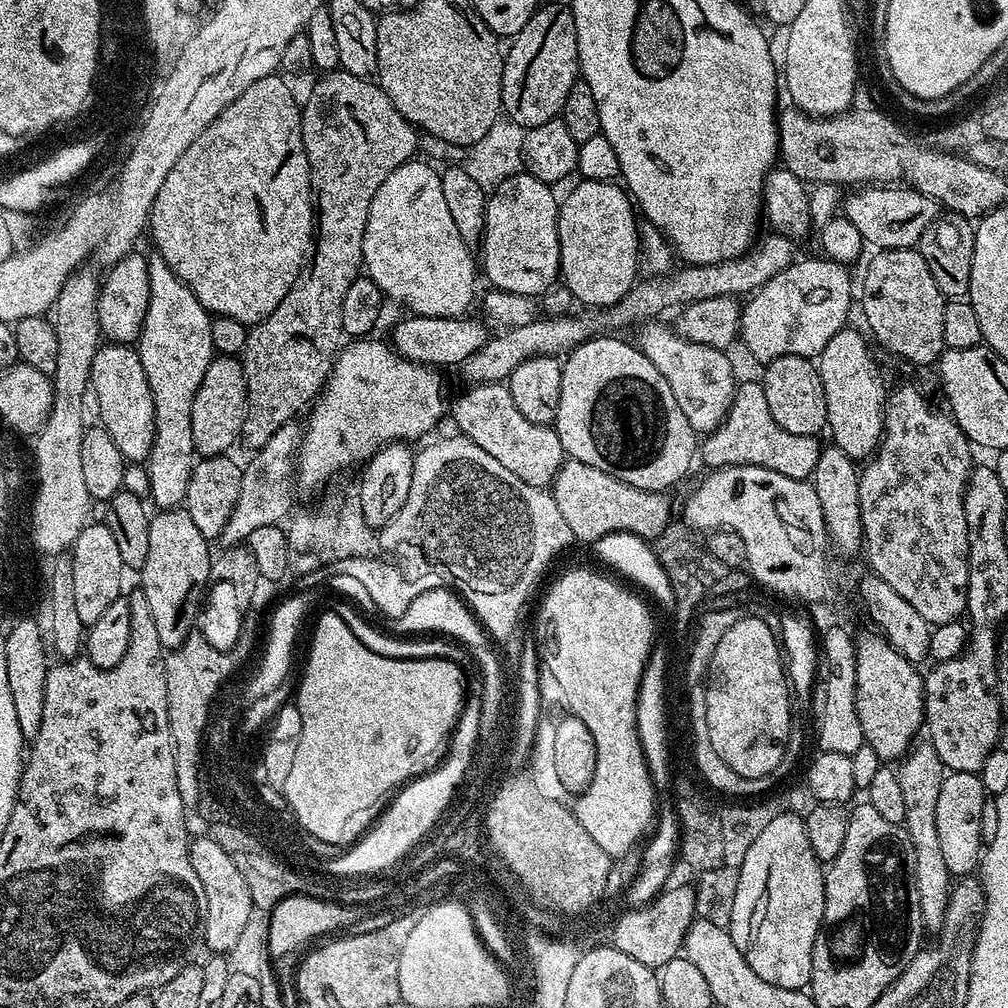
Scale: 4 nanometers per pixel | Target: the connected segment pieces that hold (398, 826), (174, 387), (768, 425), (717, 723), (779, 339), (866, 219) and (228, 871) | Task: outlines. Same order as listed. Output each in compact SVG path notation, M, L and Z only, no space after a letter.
M437 766L431 772L425 772L424 775L405 784L380 813L376 823L355 844L335 856L328 865L327 871L335 873L365 871L369 875L387 871L390 864L397 857L401 857L409 848L409 844L412 844L412 841L416 840L416 837L432 823L433 817L440 808L444 807L444 800L448 799L452 784L455 784L459 778L460 772L442 772Z
M148 256L150 278L150 302L146 306L146 318L140 331L138 351L142 370L146 370L146 382L154 400L156 433L148 452L148 488L157 509L175 508L185 503L188 483L194 463L194 434L192 433L192 407L198 394L198 386L206 374L206 366L214 358L210 342L212 316L194 298L194 294L166 266L161 256Z
M759 379L737 383L736 393L732 399L726 418L713 432L703 437L698 448L698 456L704 459L705 469L733 468L734 466L762 466L766 470L774 470L778 474L786 474L786 478L808 480L814 466L818 466L818 458L822 447L816 436L806 434L790 434L790 430L782 430L778 422L774 422L774 414L770 414L770 406L766 406L764 385Z
M744 614L740 621L726 630L714 656L709 659L703 690L706 694L706 726L717 757L726 762L731 770L750 779L769 775L779 769L784 760L784 747L790 743L788 731L793 707L778 636L771 632L759 615Z
M827 258L820 260L797 259L789 268L774 274L770 282L766 282L743 305L740 313L739 343L745 344L752 351L752 356L761 362L777 360L783 356L819 357L820 351L841 332L849 323L848 311L852 308L852 276L847 267L835 264Z
M864 186L842 204L842 215L850 222L858 234L862 234L865 245L873 249L913 248L919 245L922 230L930 226L941 215L942 209L934 198L915 192L907 186Z
M205 834L191 841L188 846L194 870L204 887L203 907L206 909L206 919L202 924L202 940L205 945L212 947L216 954L228 954L242 936L246 924L254 915L254 907L246 879L235 865L234 858L226 854L226 850L212 838Z

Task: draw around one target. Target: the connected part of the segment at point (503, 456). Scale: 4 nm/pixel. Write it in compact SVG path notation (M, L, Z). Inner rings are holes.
M507 383L499 384L478 384L468 388L469 392L464 392L456 400L456 405L451 405L450 412L454 414L454 420L459 428L459 433L485 450L492 458L497 459L506 470L512 474L517 474L518 478L532 485L535 488L549 487L556 479L557 471L563 464L566 453L558 438L556 431L549 425L536 424L524 418L518 411L518 406L514 406L514 398L510 398L510 390Z

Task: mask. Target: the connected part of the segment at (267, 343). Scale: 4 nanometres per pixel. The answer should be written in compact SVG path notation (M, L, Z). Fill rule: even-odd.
M333 70L319 78L321 80L313 86L308 101L305 104L303 101L300 108L302 142L312 179L314 247L294 286L290 286L286 298L278 302L278 310L274 310L274 314L270 314L261 324L251 325L248 330L242 353L248 405L244 407L240 440L249 450L264 447L283 424L293 421L298 412L303 413L320 395L334 363L334 357L326 354L326 346L335 344L332 328L342 329L342 298L346 298L346 290L350 290L362 272L362 238L366 230L366 218L370 214L370 202L388 175L417 155L417 129L413 128L409 120L402 118L402 114L398 114L379 83L343 70ZM276 384L282 384L284 392L284 396L280 396L280 400L284 400L280 406L276 406Z

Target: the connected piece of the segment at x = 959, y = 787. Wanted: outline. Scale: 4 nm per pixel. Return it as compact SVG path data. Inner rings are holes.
M948 772L938 794L938 806L934 810L934 823L938 826L938 838L942 841L942 854L946 858L946 870L954 878L968 878L982 863L980 819L986 803L984 783L975 772Z

